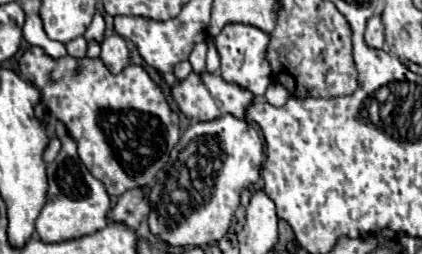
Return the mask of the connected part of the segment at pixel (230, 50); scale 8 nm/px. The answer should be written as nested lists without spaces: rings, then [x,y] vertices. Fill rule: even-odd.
[[[226,24],[222,28],[222,32],[214,38],[216,50],[220,54],[220,74],[226,82],[238,84],[242,88],[248,88],[256,98],[264,96],[266,88],[270,86],[272,78],[270,78],[270,64],[266,60],[266,48],[268,48],[270,36],[266,32],[262,32],[256,26],[250,24]]]

